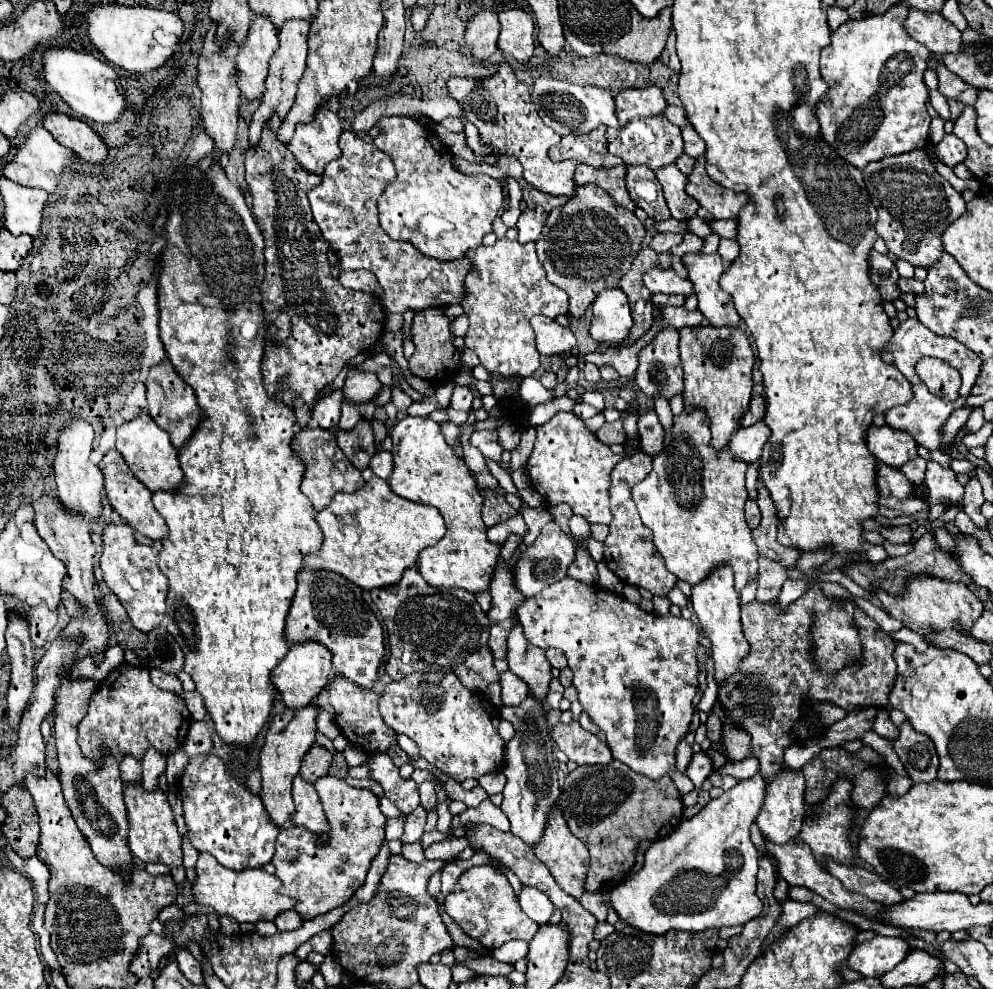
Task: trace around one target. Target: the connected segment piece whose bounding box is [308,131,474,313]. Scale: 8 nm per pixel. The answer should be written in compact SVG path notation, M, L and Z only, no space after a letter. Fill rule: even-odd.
M342 131L340 149L342 157L324 169L322 183L308 193L322 237L340 259L340 271L366 269L374 273L384 289L384 309L388 313L462 303L466 297L464 277L472 271L472 261L464 257L460 261L442 263L432 257L424 257L418 249L414 249L414 245L392 241L378 223L378 199L386 185L396 179L392 159L374 143L362 141L354 131Z

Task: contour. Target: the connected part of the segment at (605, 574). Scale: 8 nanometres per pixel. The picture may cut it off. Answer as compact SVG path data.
M604 561L598 563L598 573L600 573L600 579L598 579L598 585L616 593L616 595L622 595L622 589L624 589L624 583L604 565Z

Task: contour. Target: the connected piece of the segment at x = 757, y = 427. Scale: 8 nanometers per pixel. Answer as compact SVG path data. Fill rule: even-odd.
M760 421L760 423L754 423L750 427L738 429L732 435L728 449L732 451L736 461L756 463L760 453L762 453L762 445L768 441L768 437L770 437L770 429Z

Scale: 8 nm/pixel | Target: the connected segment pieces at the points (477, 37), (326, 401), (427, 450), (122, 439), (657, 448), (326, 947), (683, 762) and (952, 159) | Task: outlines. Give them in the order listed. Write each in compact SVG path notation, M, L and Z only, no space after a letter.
M490 11L476 13L466 27L466 43L478 61L486 61L496 53L498 35L500 35L500 23L496 13Z
M340 391L318 399L312 405L312 419L316 425L322 429L336 429L338 419L340 419Z
M404 417L392 427L392 455L394 473L390 487L400 497L436 507L446 521L446 535L430 549L420 553L418 569L432 587L460 587L470 593L488 591L488 585L502 551L500 543L488 541L486 525L482 521L482 495L472 481L464 461L456 457L454 449L444 441L440 425L426 417Z
M142 409L142 415L130 423L122 423L118 427L118 439L116 439L116 449L124 455L130 471L152 491L168 491L174 493L176 489L182 487L184 483L184 473L180 469L178 461L178 451L172 447L170 437L166 431L162 431L152 417Z
M646 411L646 413L640 415L638 431L640 431L640 447L644 449L644 453L654 457L656 453L662 451L664 429L662 429L654 411Z
M326 929L324 933L316 933L316 935L310 937L304 945L300 945L300 949L296 951L296 955L298 955L302 961L306 959L308 953L312 953L313 951L321 952L322 955L326 956L327 953L332 951L332 945L332 931Z
M682 739L680 745L676 747L676 767L678 767L680 771L684 771L686 765L690 763L690 757L692 757L692 749L690 749L690 745Z
M948 133L944 135L944 139L936 145L936 155L942 163L954 167L958 163L962 163L966 159L966 153L968 153L968 147L964 145L964 141L960 141L954 133Z

